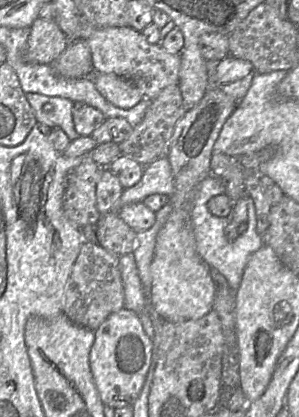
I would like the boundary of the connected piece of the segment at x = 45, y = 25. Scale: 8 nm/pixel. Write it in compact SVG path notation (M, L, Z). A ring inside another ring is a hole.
M38 17L30 27L23 60L49 65L63 52L68 42L55 20Z

